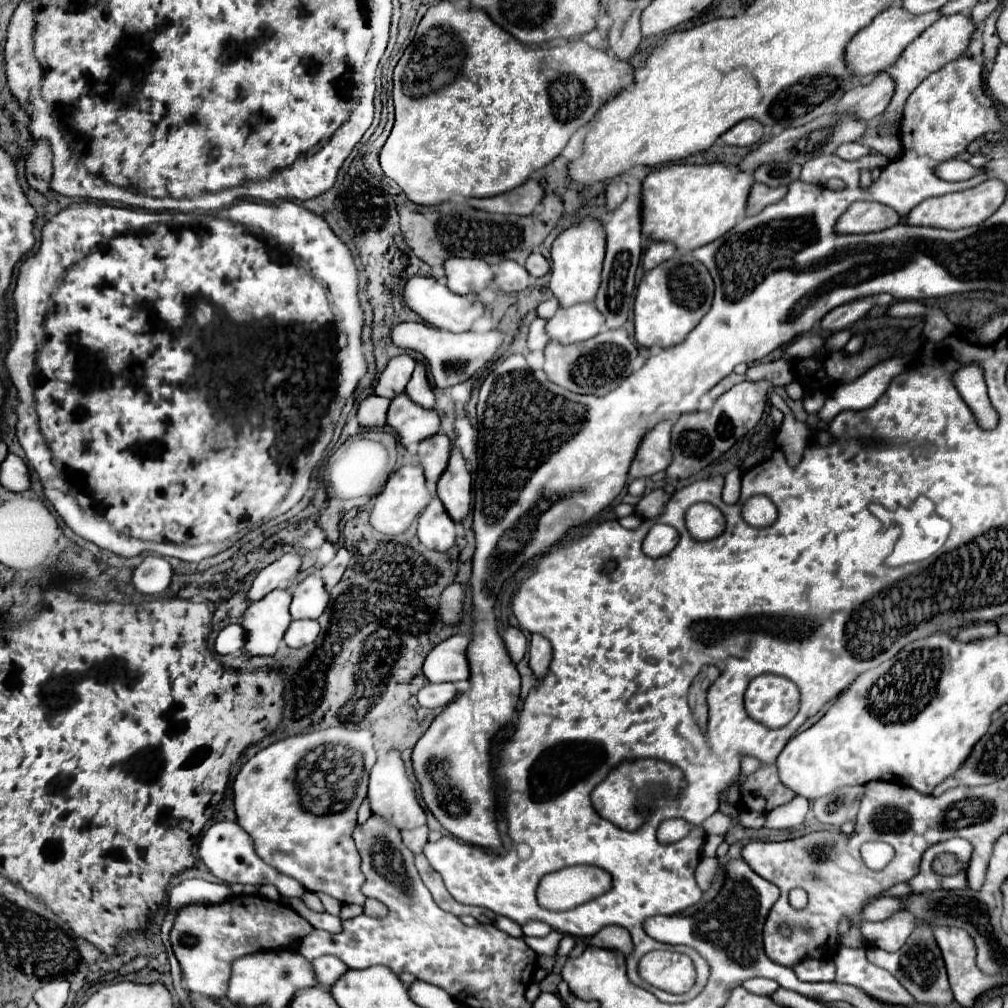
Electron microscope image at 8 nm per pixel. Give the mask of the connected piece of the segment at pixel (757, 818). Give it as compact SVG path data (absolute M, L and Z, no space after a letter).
M742 810L738 814L738 822L746 828L762 828L764 826L764 814L758 812L750 812L750 810Z

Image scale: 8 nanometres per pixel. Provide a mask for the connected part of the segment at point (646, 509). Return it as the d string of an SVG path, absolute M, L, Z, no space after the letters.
M657 490L653 491L653 494L644 495L636 505L636 513L644 519L655 518L663 512L666 502L671 497L672 495L662 493L661 490L659 497L657 497Z

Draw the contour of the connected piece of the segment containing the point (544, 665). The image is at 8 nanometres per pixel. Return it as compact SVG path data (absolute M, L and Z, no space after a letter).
M534 634L530 642L530 668L534 670L536 678L542 678L552 662L552 644L544 638Z

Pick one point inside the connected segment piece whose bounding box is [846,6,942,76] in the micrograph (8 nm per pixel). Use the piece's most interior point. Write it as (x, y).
(876, 47)

